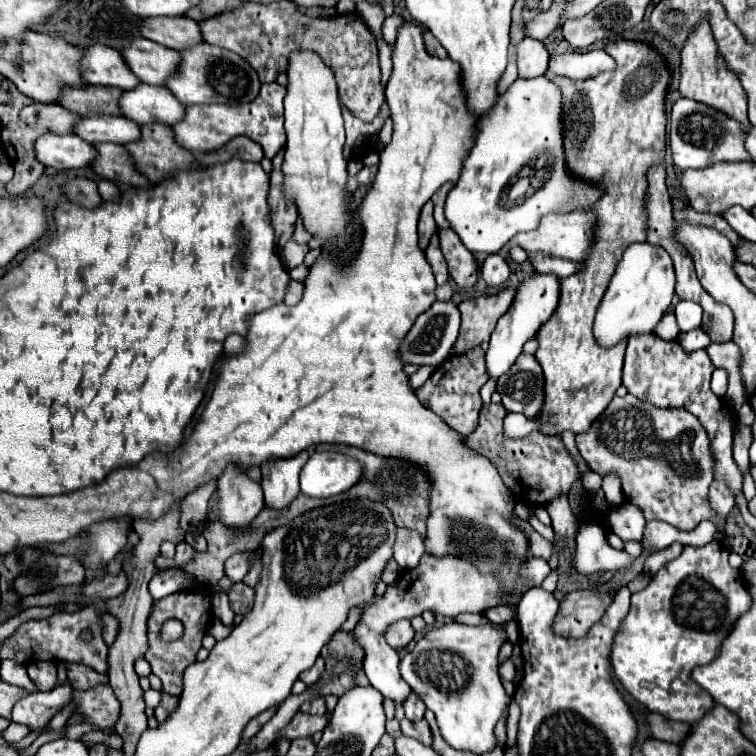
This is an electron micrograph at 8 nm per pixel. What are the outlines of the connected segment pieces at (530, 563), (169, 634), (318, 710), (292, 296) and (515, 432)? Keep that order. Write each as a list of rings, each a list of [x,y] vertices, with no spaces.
[[[530,557],[524,567],[520,569],[520,577],[530,585],[530,587],[538,587],[548,575],[550,575],[550,565],[544,561],[544,559],[536,559],[536,557]]]
[[[168,619],[162,627],[162,639],[178,639],[182,635],[182,623],[176,619]]]
[[[314,699],[310,703],[304,703],[302,705],[302,711],[304,713],[310,713],[310,715],[324,715],[326,713],[326,705],[324,705],[324,699]]]
[[[290,281],[290,291],[288,291],[284,303],[286,303],[286,305],[298,303],[298,301],[302,299],[302,293],[304,293],[304,283],[302,283],[302,281]]]
[[[508,413],[504,419],[504,437],[522,439],[536,429],[534,425],[538,427],[536,421],[532,423],[532,419],[526,419],[522,413]]]

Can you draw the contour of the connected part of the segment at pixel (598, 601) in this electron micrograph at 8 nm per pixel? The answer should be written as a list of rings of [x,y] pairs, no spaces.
[[[594,589],[568,593],[556,615],[554,631],[566,637],[586,637],[590,627],[596,625],[610,607],[612,597],[614,593],[600,593]]]

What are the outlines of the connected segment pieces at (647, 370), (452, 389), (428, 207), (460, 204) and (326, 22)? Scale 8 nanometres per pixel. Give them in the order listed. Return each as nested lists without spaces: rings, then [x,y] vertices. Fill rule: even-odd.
[[[656,335],[644,337],[630,337],[626,347],[624,359],[624,377],[622,383],[640,401],[648,401],[656,407],[682,407],[690,411],[708,433],[710,451],[714,455],[714,479],[720,479],[728,485],[732,495],[742,491],[742,473],[732,459],[732,439],[734,439],[734,425],[732,415],[722,409],[722,397],[716,397],[710,389],[714,365],[706,353],[706,349],[686,351],[678,341],[664,341]]]
[[[474,347],[464,355],[452,355],[446,359],[446,363],[434,369],[432,377],[420,389],[416,389],[416,397],[420,399],[420,403],[440,415],[452,429],[456,429],[464,437],[474,433],[474,429],[478,427],[478,413],[482,409],[480,387],[490,379],[484,357],[486,353],[482,347]]]
[[[428,201],[428,203],[422,207],[420,221],[418,221],[420,249],[422,249],[422,251],[428,247],[428,241],[430,241],[430,237],[432,237],[434,231],[436,231],[436,223],[434,223],[434,217],[432,217],[432,201]]]
[[[542,75],[534,79],[516,79],[508,91],[498,97],[494,107],[478,119],[476,143],[462,163],[460,179],[448,193],[444,209],[452,229],[472,253],[498,253],[514,235],[536,229],[544,215],[566,215],[594,205],[604,195],[602,185],[580,177],[574,179],[574,175],[566,171],[562,107],[564,95],[560,87]],[[542,153],[554,157],[552,173],[556,185],[546,185],[546,197],[528,197],[516,205],[504,203],[504,191],[518,177],[520,169],[530,165],[530,161]]]
[[[244,1],[242,7],[222,13],[216,19],[208,19],[200,23],[200,27],[206,43],[242,55],[258,73],[260,83],[272,83],[288,69],[290,51],[314,51],[334,71],[342,103],[354,117],[370,123],[380,113],[384,103],[384,87],[380,83],[378,47],[374,35],[360,15],[312,19],[302,15],[298,7],[288,1],[274,1],[268,5]]]

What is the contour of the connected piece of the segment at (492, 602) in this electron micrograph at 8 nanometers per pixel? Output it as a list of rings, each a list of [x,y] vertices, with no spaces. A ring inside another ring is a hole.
[[[424,555],[416,569],[406,571],[402,579],[388,585],[382,597],[374,597],[366,603],[366,611],[354,629],[354,635],[366,653],[364,671],[370,685],[378,689],[386,699],[392,699],[398,703],[404,703],[412,691],[400,677],[400,671],[398,671],[400,657],[396,649],[386,645],[386,639],[384,639],[384,631],[390,623],[398,619],[412,619],[414,615],[422,615],[422,611],[442,613],[446,617],[448,615],[456,617],[460,613],[484,613],[486,609],[500,605],[500,595],[502,595],[502,585],[494,581],[492,575],[478,573],[478,569],[470,561],[462,557],[452,557],[452,555],[442,559]]]

